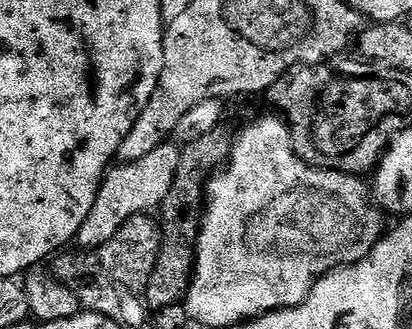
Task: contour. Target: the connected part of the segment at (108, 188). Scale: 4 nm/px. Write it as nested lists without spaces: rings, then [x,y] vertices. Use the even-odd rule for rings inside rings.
[[[165,143],[159,145],[150,155],[142,155],[142,159],[120,163],[105,176],[100,190],[96,196],[94,207],[90,215],[86,215],[86,223],[78,231],[75,244],[81,250],[97,249],[102,247],[131,217],[139,217],[147,214],[148,209],[163,206],[172,190],[172,184],[176,178],[176,172],[180,164],[181,150],[175,144]],[[117,168],[117,169],[116,169]],[[116,169],[116,170],[115,170]]]

